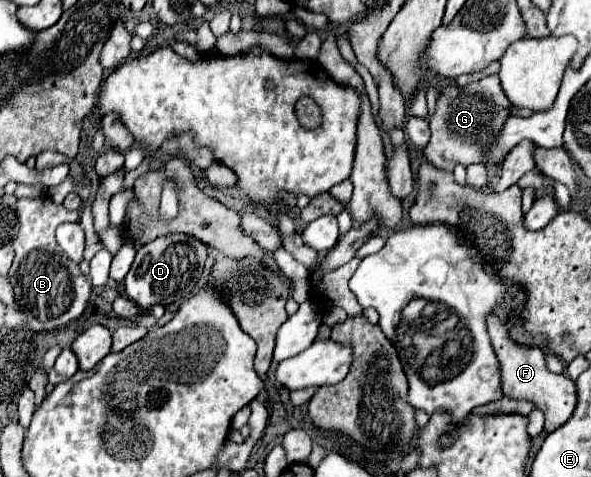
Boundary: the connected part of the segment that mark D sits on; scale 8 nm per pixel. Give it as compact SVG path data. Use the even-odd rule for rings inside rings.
M168 234L156 238L138 250L132 268L124 278L124 292L132 302L136 302L144 310L150 310L156 304L170 306L182 302L192 294L198 278L202 276L206 258L208 248L188 234Z

